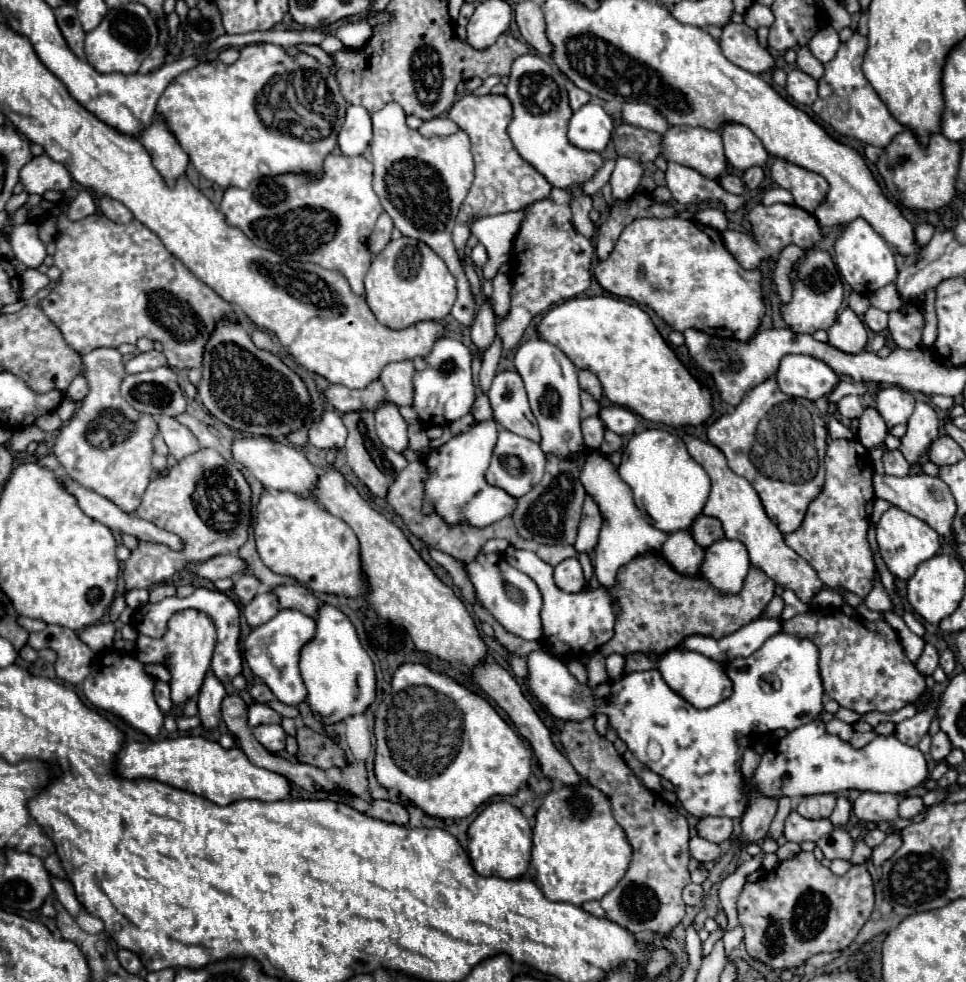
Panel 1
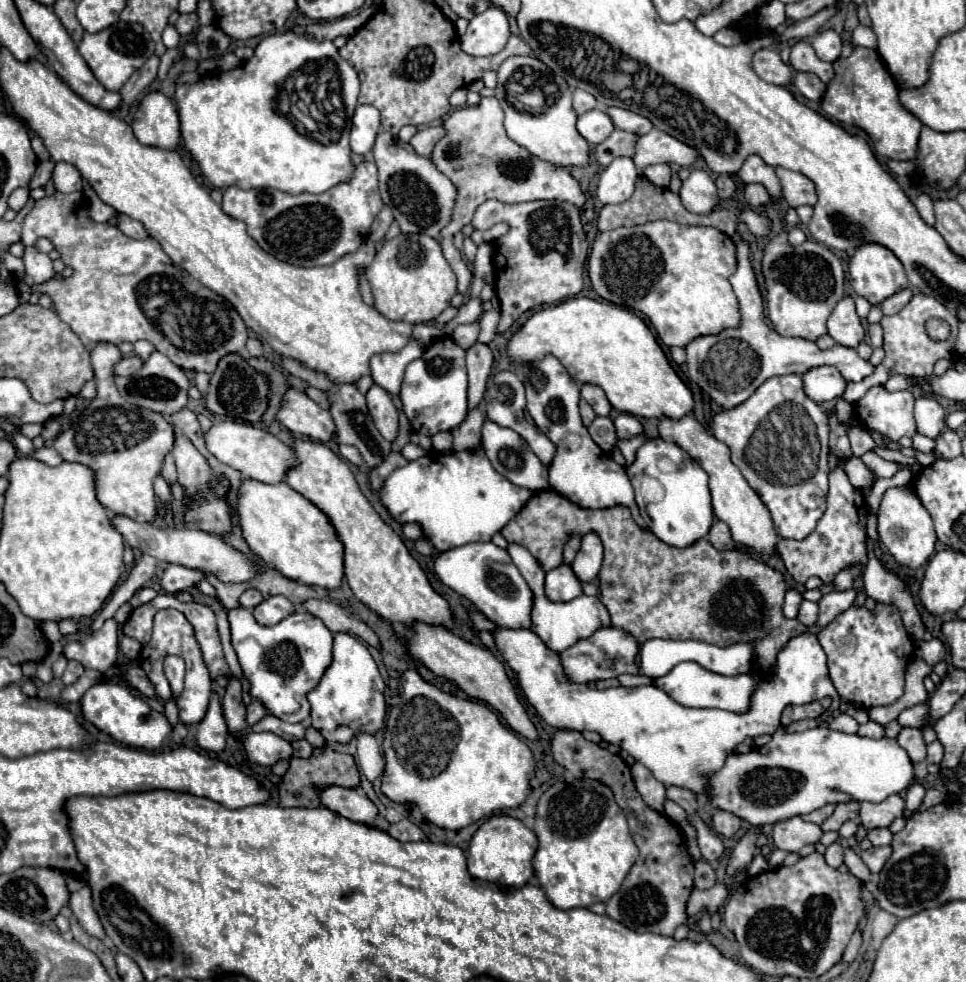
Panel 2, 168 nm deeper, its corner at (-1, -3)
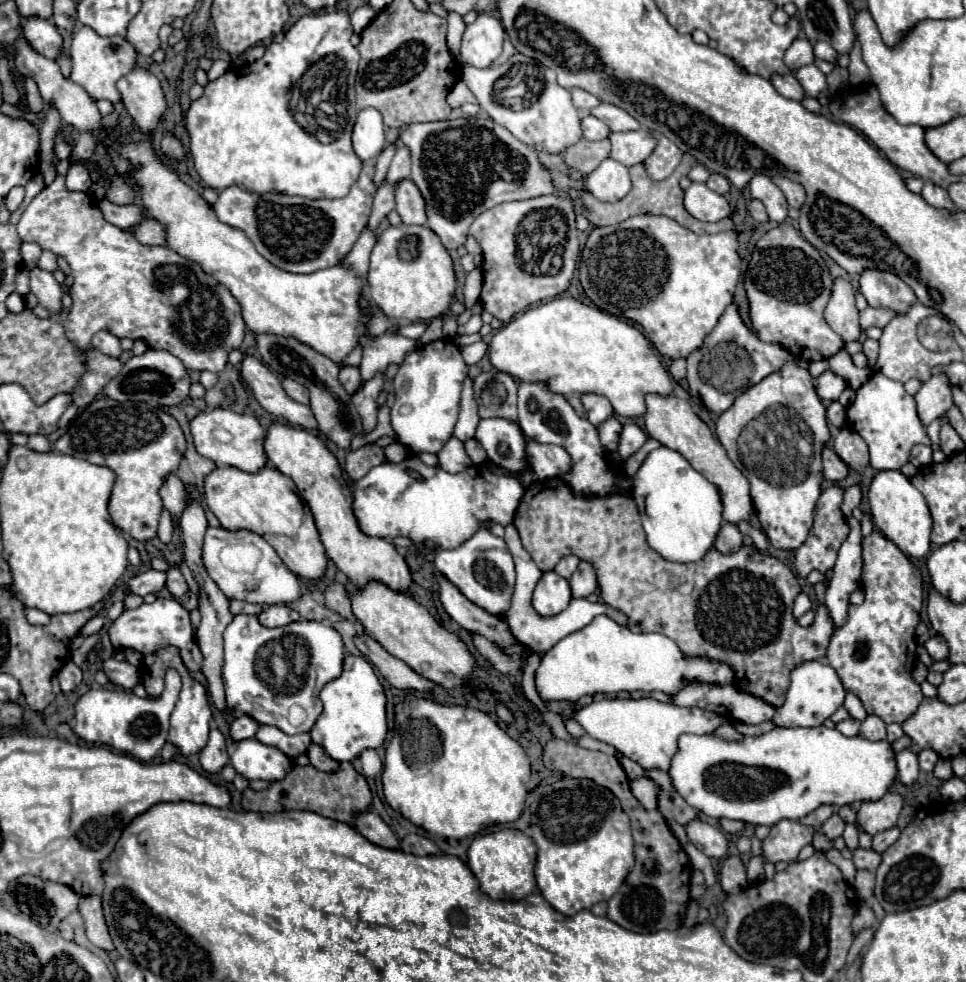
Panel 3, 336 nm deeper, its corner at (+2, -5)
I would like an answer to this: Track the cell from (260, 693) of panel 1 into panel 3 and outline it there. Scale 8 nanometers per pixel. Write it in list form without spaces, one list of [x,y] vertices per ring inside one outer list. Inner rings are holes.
[[[238,716],[234,718],[234,722],[230,724],[230,736],[232,740],[246,740],[246,738],[254,738],[258,730],[258,722],[250,716]]]

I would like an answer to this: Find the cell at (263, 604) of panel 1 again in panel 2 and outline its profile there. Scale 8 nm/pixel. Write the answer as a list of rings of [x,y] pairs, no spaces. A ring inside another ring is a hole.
[[[271,596],[253,610],[255,620],[263,626],[273,626],[291,614],[295,614],[295,606],[285,596]]]

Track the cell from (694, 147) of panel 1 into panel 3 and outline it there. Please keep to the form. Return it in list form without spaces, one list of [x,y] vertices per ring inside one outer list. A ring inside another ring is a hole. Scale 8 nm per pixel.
[[[646,128],[636,132],[616,132],[610,134],[610,140],[612,140],[610,158],[622,162],[624,166],[640,164],[656,150],[656,138]]]

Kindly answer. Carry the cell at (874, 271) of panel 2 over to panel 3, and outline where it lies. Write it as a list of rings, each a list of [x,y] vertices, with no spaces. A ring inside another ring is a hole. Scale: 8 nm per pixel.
[[[862,270],[860,292],[864,294],[870,306],[892,308],[898,314],[906,312],[916,302],[912,288],[906,282],[902,282],[896,274],[890,274],[886,270]]]

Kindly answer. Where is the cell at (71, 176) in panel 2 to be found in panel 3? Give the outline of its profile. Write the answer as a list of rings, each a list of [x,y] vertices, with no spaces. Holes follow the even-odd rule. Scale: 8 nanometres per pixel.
[[[70,164],[66,172],[66,188],[74,192],[88,192],[92,186],[90,172],[84,164]]]

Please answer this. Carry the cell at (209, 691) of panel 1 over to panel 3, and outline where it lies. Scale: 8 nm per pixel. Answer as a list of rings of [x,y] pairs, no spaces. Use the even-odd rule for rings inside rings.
[[[210,730],[206,746],[200,750],[200,764],[206,772],[220,772],[224,764],[228,764],[226,740],[220,730]]]

